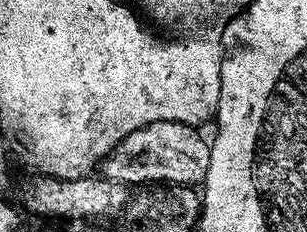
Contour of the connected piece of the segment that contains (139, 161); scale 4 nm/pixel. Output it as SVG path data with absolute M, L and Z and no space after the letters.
M150 122L150 126L142 126L142 130L134 130L134 134L126 134L118 146L105 156L102 161L103 179L122 182L129 186L200 186L210 170L211 143L200 133L199 127L182 122Z

